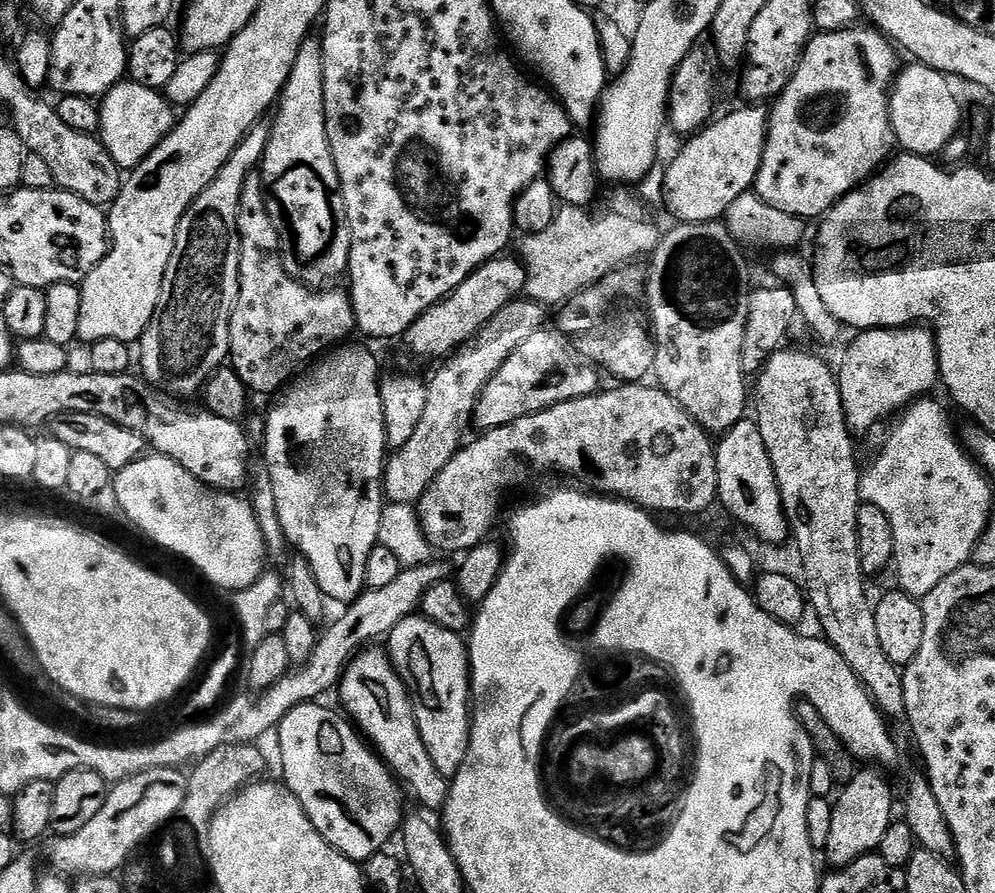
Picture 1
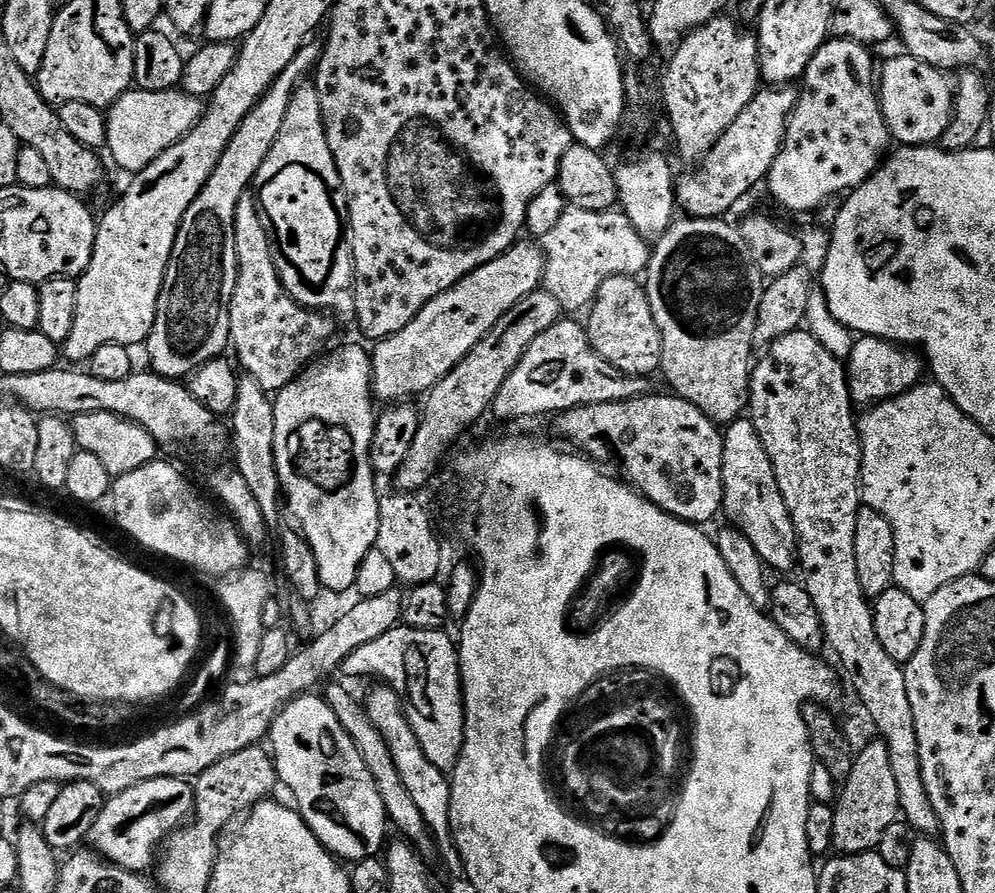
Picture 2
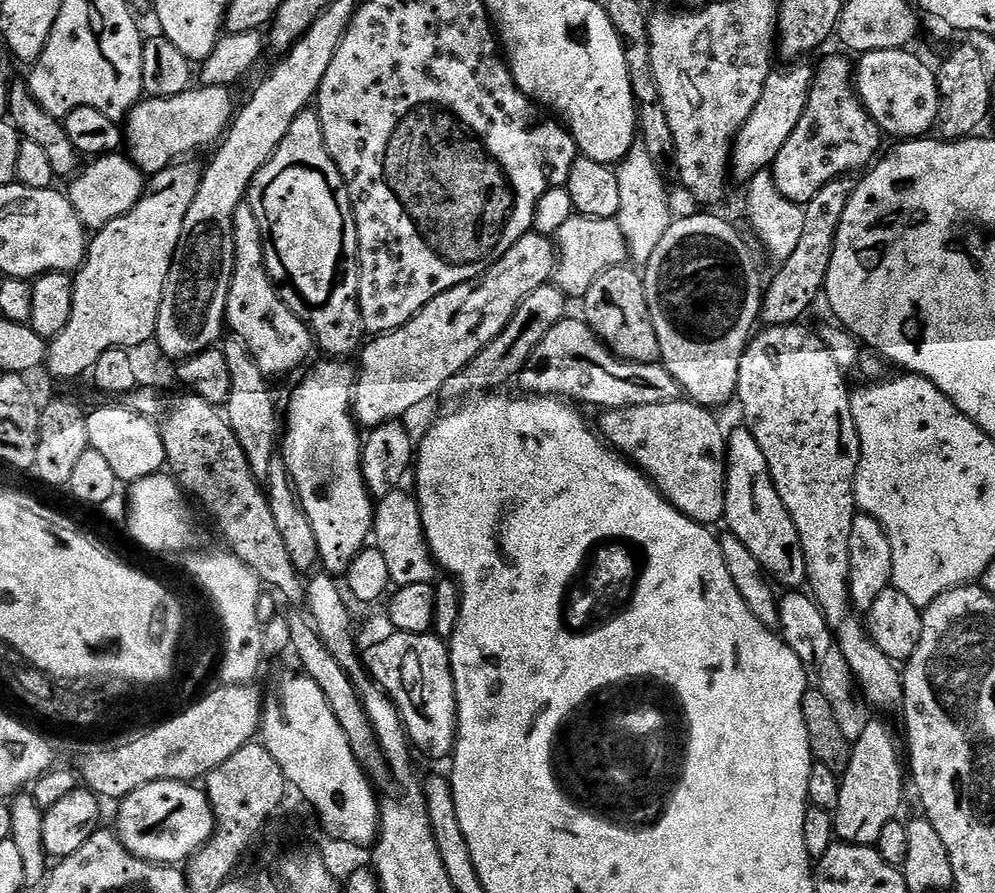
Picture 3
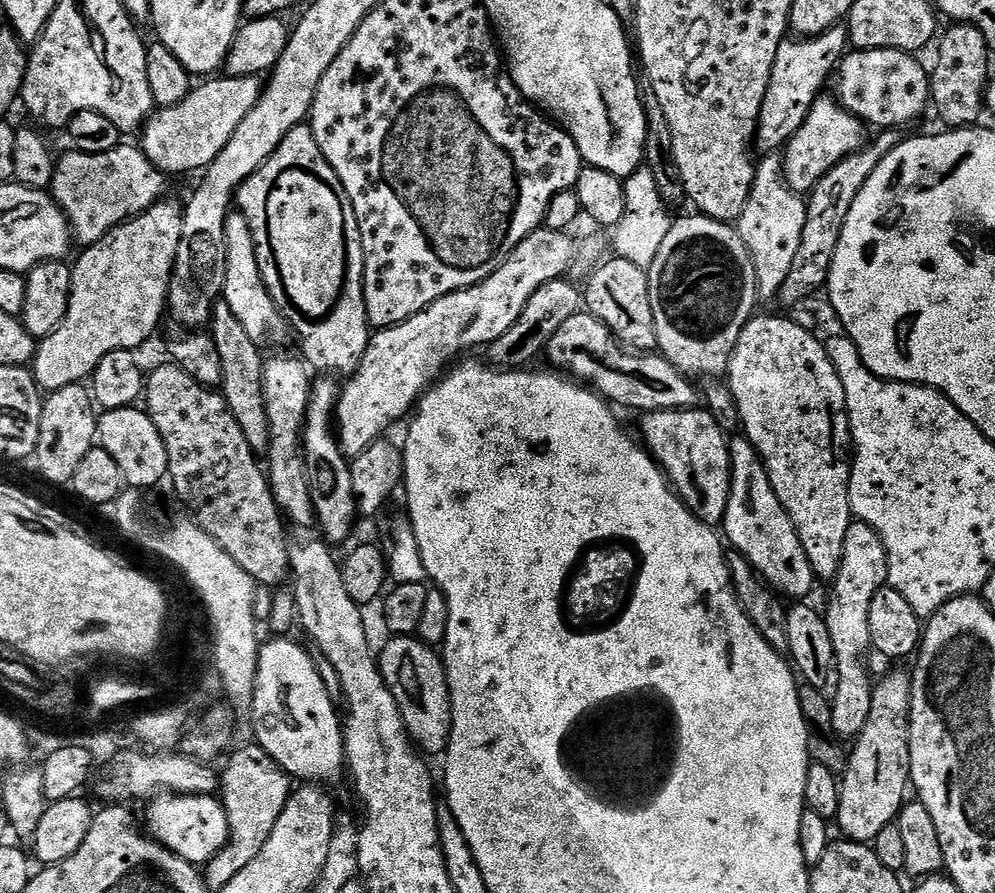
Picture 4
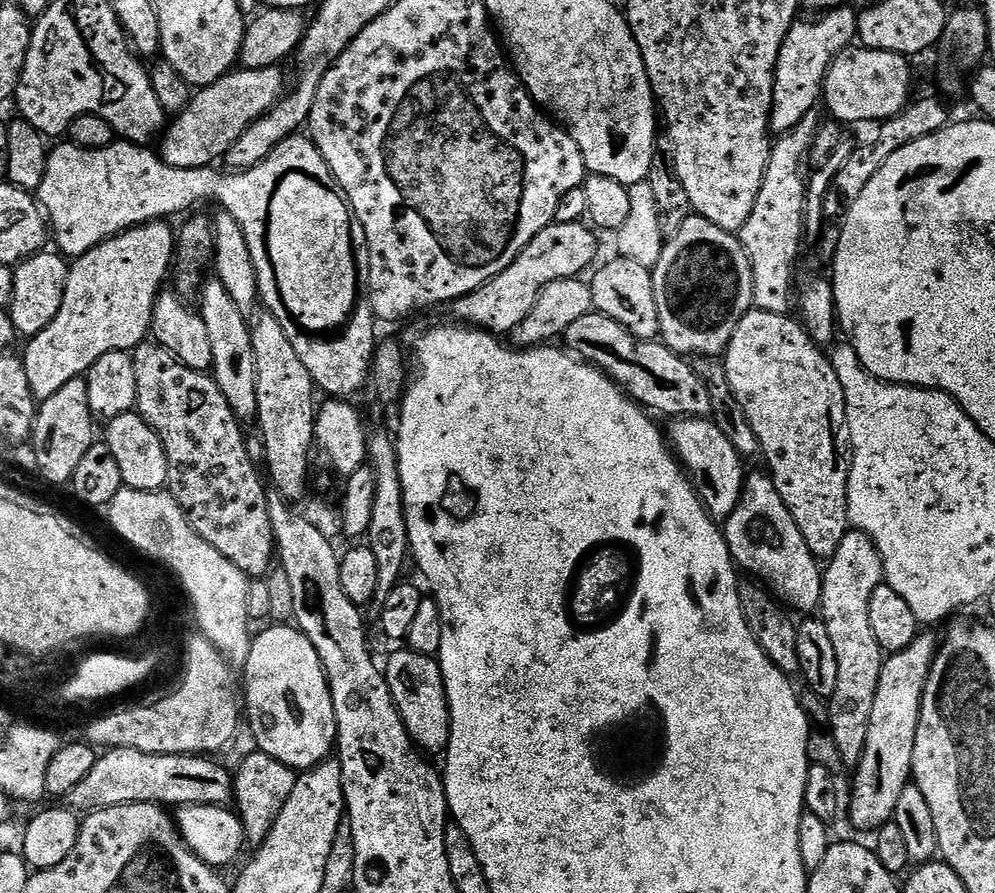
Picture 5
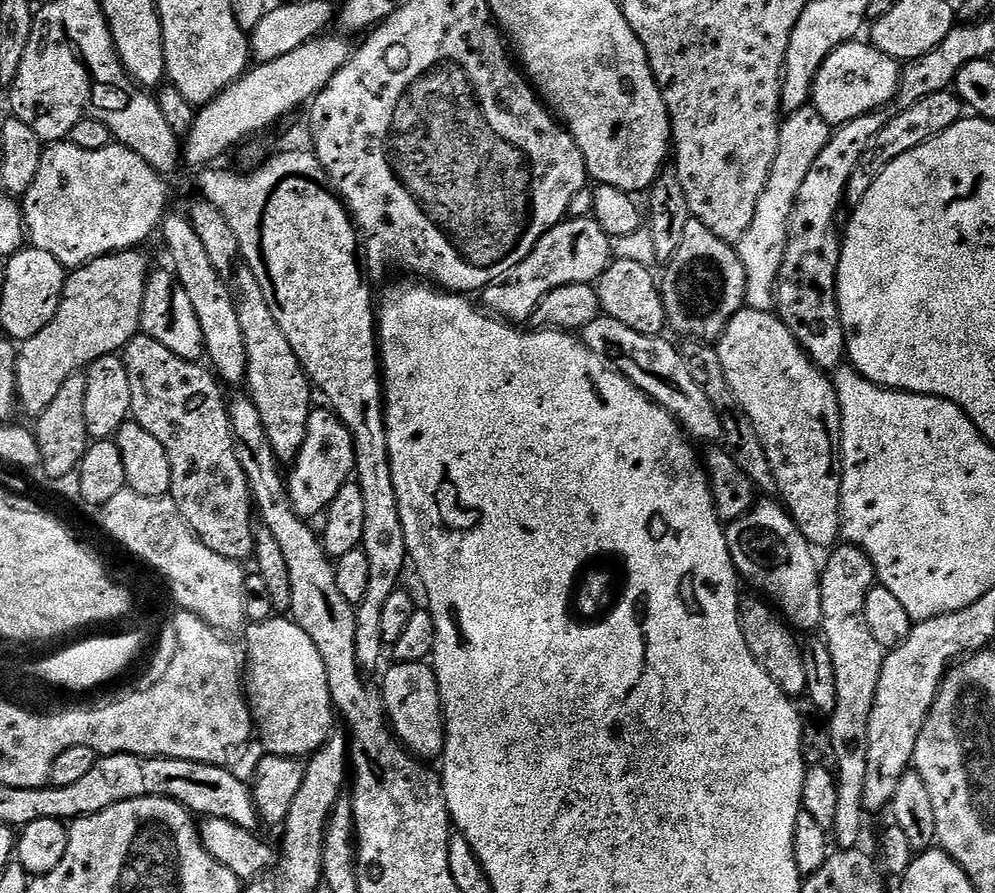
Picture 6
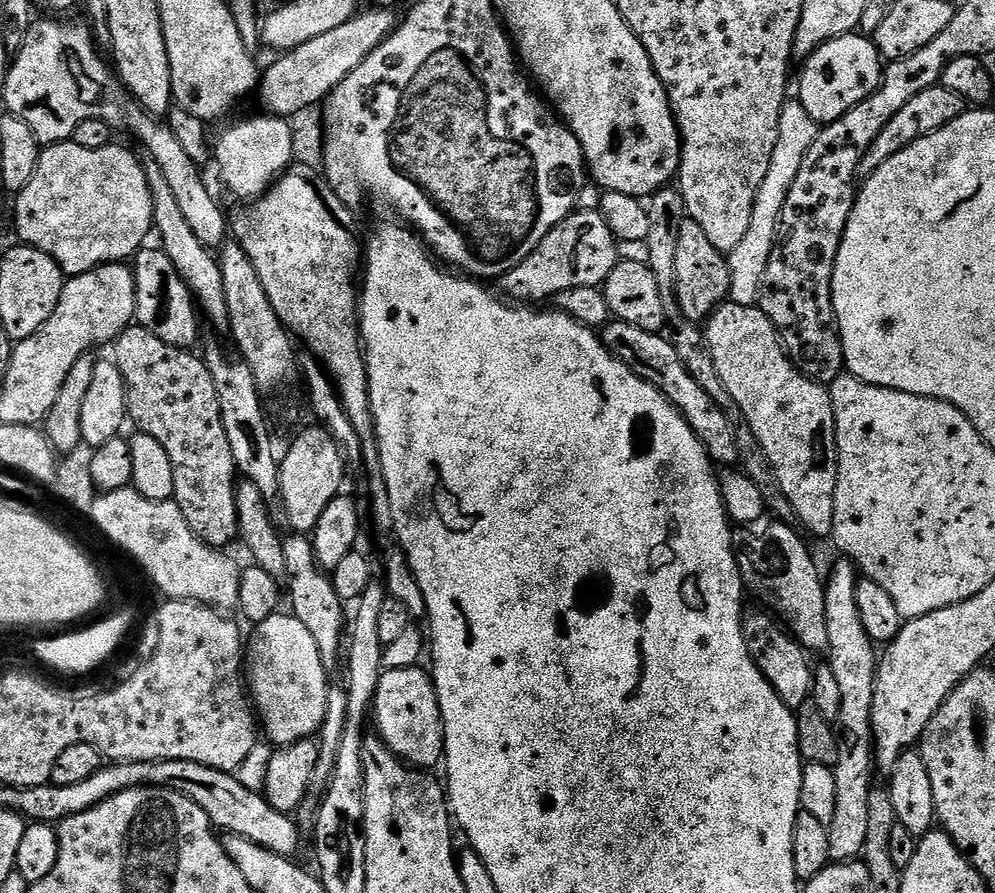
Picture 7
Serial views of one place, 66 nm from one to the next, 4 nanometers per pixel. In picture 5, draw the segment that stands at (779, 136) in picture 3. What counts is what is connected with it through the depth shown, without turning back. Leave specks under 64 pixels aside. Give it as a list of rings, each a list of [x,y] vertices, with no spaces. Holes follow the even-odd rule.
[[[851,6],[829,8],[812,18],[816,20],[804,19],[797,19],[790,26],[778,54],[770,125],[771,131],[776,134],[794,130],[794,126],[798,126],[798,122],[802,122],[806,114],[817,111],[824,94],[824,79],[830,70],[832,59],[857,39],[860,17],[857,9],[854,10]]]

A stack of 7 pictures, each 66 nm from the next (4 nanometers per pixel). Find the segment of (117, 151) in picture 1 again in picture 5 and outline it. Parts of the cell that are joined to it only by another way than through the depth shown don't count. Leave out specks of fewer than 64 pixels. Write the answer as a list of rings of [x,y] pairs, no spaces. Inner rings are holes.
[[[237,67],[218,78],[218,82],[199,89],[188,103],[188,109],[165,127],[159,141],[159,155],[175,168],[206,168],[223,161],[244,131],[285,95],[286,84],[284,88],[280,71],[279,67],[262,70]]]

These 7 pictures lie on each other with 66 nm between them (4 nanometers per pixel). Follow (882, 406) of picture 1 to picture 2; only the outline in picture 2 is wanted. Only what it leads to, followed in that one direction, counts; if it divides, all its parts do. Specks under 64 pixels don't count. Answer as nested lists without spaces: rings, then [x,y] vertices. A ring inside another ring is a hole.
[[[876,336],[859,337],[846,361],[848,388],[853,403],[858,406],[870,406],[908,392],[923,379],[922,370],[923,359],[913,349],[880,340]]]

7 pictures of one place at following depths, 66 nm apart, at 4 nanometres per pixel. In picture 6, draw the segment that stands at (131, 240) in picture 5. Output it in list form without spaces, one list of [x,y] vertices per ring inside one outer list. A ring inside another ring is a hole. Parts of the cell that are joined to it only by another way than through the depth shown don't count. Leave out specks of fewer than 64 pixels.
[[[140,250],[111,252],[89,264],[75,269],[64,281],[64,293],[58,306],[58,314],[34,338],[23,341],[16,354],[16,373],[18,374],[18,404],[29,412],[32,418],[42,414],[46,406],[58,394],[62,382],[76,372],[84,372],[88,365],[98,358],[119,353],[140,332],[142,318],[142,298],[146,294],[146,282],[150,275],[148,260]]]

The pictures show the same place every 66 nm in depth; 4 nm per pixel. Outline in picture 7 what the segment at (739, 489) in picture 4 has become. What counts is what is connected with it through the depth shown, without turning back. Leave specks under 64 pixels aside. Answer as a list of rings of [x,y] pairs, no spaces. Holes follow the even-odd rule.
[[[765,518],[741,527],[734,536],[736,561],[744,587],[752,592],[782,621],[783,627],[809,653],[823,653],[828,646],[826,634],[825,581],[816,569],[816,560],[804,545],[805,537],[791,524]]]

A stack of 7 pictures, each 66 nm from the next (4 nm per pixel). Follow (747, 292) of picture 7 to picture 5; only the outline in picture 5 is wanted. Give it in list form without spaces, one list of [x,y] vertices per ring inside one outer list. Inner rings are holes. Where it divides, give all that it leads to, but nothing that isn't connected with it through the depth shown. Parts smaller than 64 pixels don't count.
[[[819,111],[806,114],[806,118],[802,118],[802,122],[798,122],[798,126],[794,126],[794,130],[789,132],[781,132],[775,137],[772,145],[772,153],[770,154],[770,162],[766,166],[766,178],[762,178],[762,190],[758,190],[758,198],[754,202],[754,210],[750,210],[750,218],[746,218],[746,226],[742,226],[739,238],[740,244],[746,250],[746,254],[750,258],[750,266],[752,267],[752,277],[754,278],[754,294],[752,295],[752,303],[761,312],[769,312],[770,314],[789,315],[790,309],[794,304],[794,280],[792,284],[792,271],[796,268],[796,259],[800,256],[800,243],[806,240],[806,233],[804,230],[804,207],[806,206],[806,171],[804,172],[804,160],[806,164],[806,157],[811,153],[812,143],[816,141],[816,132],[819,130],[822,123],[822,117]]]

